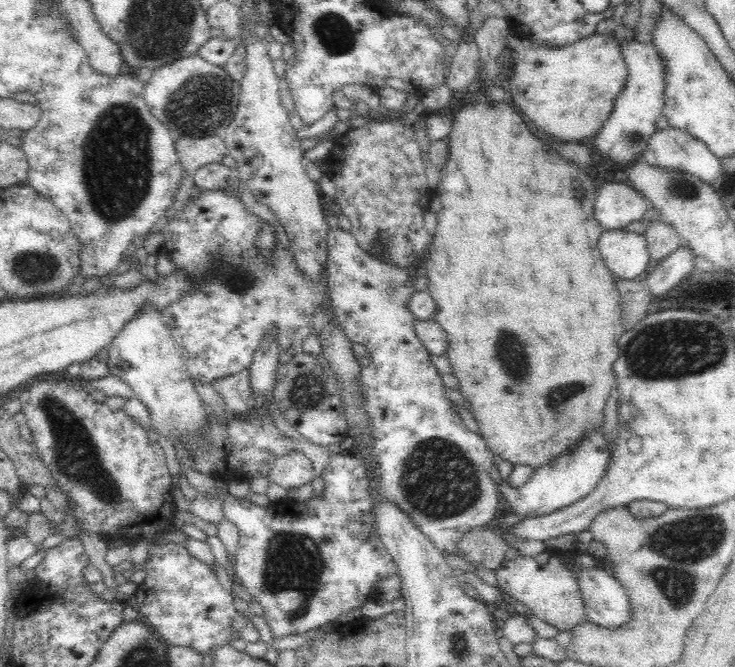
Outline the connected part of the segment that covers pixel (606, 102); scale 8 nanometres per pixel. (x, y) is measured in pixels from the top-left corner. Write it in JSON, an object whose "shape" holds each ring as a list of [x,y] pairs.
{"shape":[[[510,33],[507,46],[517,53],[514,76],[509,80],[509,100],[522,113],[536,130],[542,130],[552,140],[569,142],[590,142],[604,126],[615,105],[616,97],[623,89],[628,67],[624,62],[620,42],[614,34],[593,33],[590,37],[578,40],[563,47],[544,47]]]}

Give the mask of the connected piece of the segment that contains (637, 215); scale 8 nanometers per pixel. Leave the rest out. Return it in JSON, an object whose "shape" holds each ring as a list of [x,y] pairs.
{"shape":[[[607,182],[597,190],[594,216],[604,231],[621,230],[630,222],[645,219],[650,204],[626,182]]]}

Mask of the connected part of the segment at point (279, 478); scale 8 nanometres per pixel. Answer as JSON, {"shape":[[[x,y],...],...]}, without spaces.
{"shape":[[[299,450],[280,456],[274,462],[269,476],[272,483],[293,490],[311,482],[315,474],[311,460]]]}

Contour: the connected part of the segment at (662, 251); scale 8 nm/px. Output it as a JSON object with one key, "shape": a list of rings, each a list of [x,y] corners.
{"shape":[[[662,220],[648,221],[647,227],[643,236],[647,242],[650,259],[654,262],[660,263],[684,244],[676,230]]]}

